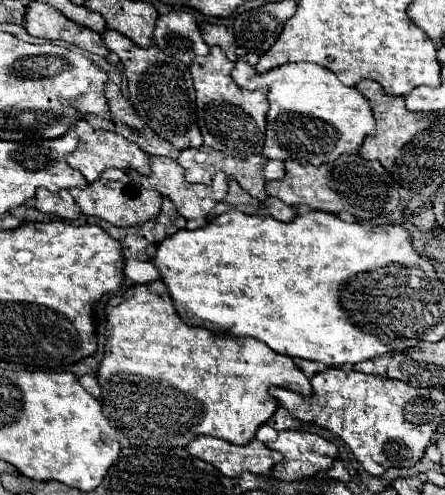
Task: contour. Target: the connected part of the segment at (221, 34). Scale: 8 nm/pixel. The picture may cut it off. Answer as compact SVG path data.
M201 23L201 33L207 45L221 47L231 61L237 61L237 43L233 39L233 33L229 33L227 27L215 25L215 23Z

